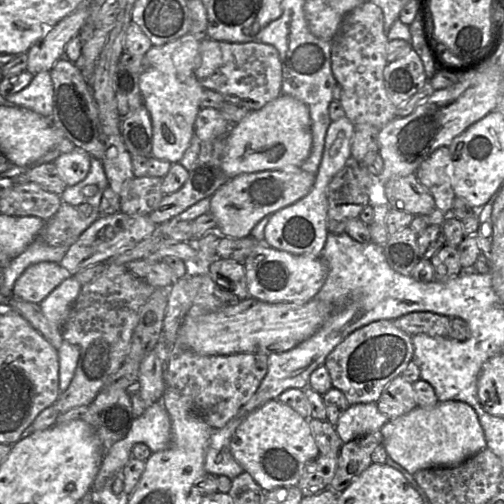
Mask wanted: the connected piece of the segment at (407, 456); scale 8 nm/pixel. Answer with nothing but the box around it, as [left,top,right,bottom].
[380,400,487,474]

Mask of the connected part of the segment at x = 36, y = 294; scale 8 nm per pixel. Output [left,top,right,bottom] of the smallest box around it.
[13,261,70,304]

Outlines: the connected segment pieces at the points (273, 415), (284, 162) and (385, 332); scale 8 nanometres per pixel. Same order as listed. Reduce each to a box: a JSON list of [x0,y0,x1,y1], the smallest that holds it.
[[230,399,320,492],[221,94,312,179],[324,320,413,405]]

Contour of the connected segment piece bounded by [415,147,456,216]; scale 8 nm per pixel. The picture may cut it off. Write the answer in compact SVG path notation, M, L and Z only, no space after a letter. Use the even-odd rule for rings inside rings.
M449 147L436 149L419 165L415 174L419 182L432 194L436 208L448 216L456 197L452 186L452 159Z

